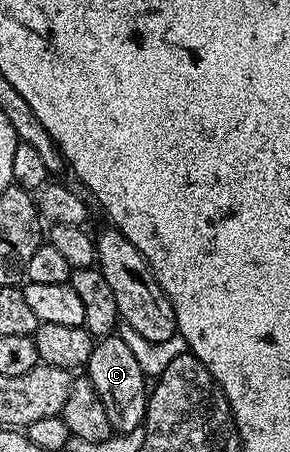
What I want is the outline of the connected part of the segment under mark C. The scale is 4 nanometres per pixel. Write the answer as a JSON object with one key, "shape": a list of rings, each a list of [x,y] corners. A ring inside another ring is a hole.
{"shape":[[[119,334],[96,339],[93,354],[89,354],[89,362],[85,365],[85,375],[93,382],[93,390],[97,390],[97,398],[101,398],[105,414],[109,414],[112,433],[132,432],[143,427],[143,419],[147,413],[149,380],[143,374],[136,356]]]}

